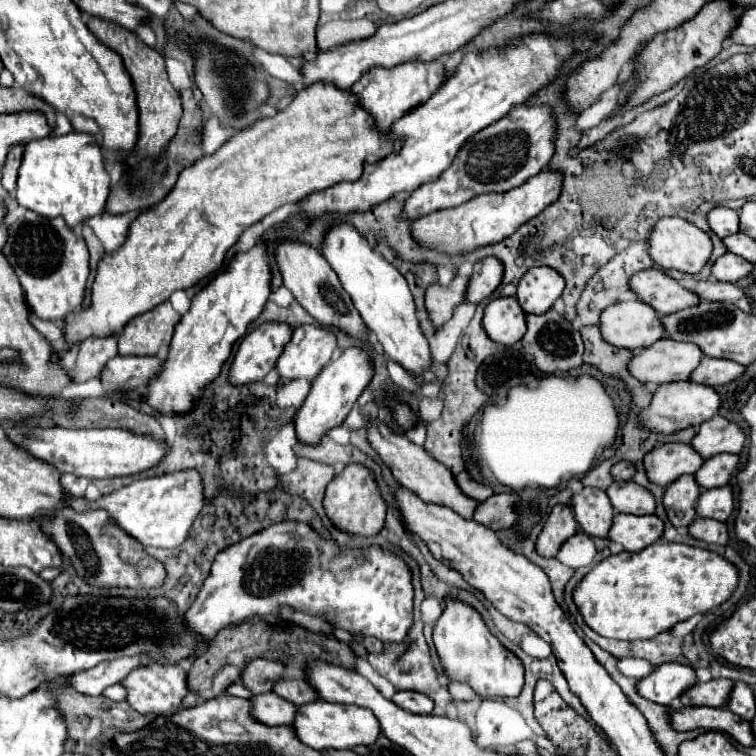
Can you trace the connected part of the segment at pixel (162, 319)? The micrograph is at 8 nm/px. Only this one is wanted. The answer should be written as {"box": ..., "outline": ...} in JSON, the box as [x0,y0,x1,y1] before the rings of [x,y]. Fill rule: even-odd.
{"box":[119,302,181,356],"outline":[[[169,302],[155,306],[153,310],[133,318],[119,334],[119,354],[133,356],[157,356],[169,348],[175,324],[181,314],[173,310]]]}

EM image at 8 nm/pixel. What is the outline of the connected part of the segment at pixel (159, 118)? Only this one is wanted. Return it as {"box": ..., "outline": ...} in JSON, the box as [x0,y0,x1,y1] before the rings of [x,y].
{"box":[85,16,181,158],"outline":[[[85,16],[85,24],[101,44],[105,44],[107,48],[111,48],[113,52],[117,52],[121,56],[123,66],[131,76],[131,82],[135,88],[135,98],[137,98],[137,108],[139,108],[139,140],[137,140],[131,156],[159,158],[161,152],[165,152],[169,140],[175,136],[177,124],[181,118],[181,98],[167,78],[163,56],[157,50],[143,44],[137,34],[121,28],[119,24],[113,24],[107,20],[97,20],[93,16]]]}

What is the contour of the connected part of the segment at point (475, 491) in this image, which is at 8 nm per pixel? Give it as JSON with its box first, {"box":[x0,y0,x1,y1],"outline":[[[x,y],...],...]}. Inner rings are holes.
{"box":[455,472,493,500],"outline":[[[459,472],[457,476],[455,476],[455,482],[457,482],[457,486],[461,488],[461,492],[467,496],[467,498],[473,498],[473,500],[487,500],[489,498],[489,494],[493,494],[493,490],[491,490],[491,486],[485,486],[485,484],[479,484],[479,482],[475,482],[467,472]]]}

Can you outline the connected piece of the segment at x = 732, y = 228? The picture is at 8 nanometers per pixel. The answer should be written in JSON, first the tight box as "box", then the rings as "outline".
{"box":[707,208,739,238],"outline":[[[713,208],[709,214],[707,214],[707,224],[709,228],[719,236],[719,238],[725,238],[729,234],[735,234],[739,230],[739,224],[737,224],[737,212],[731,210],[731,208]]]}

